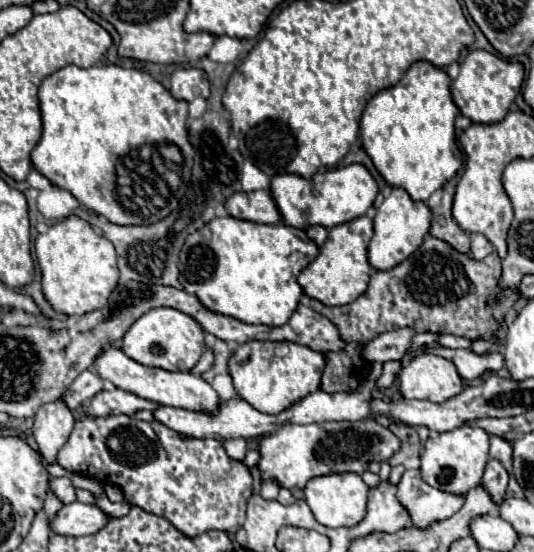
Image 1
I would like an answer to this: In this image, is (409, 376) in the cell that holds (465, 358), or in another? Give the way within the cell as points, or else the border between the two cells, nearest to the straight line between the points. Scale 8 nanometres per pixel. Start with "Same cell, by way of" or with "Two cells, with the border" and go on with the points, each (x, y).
Two cells, with the border (422, 350), (424, 353), (439, 355), (452, 361), (460, 377), (465, 382)

